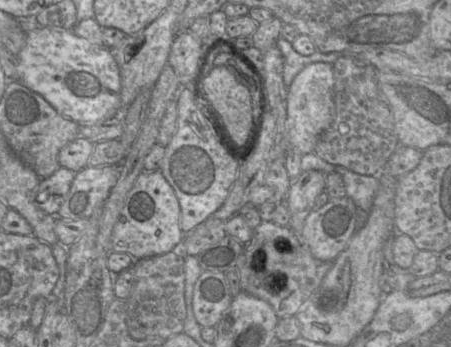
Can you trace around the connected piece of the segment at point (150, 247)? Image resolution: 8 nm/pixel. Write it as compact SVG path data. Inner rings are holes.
M144 170L128 192L121 215L113 227L112 251L127 253L139 260L174 250L184 237L179 228L179 217L179 201L162 172Z

